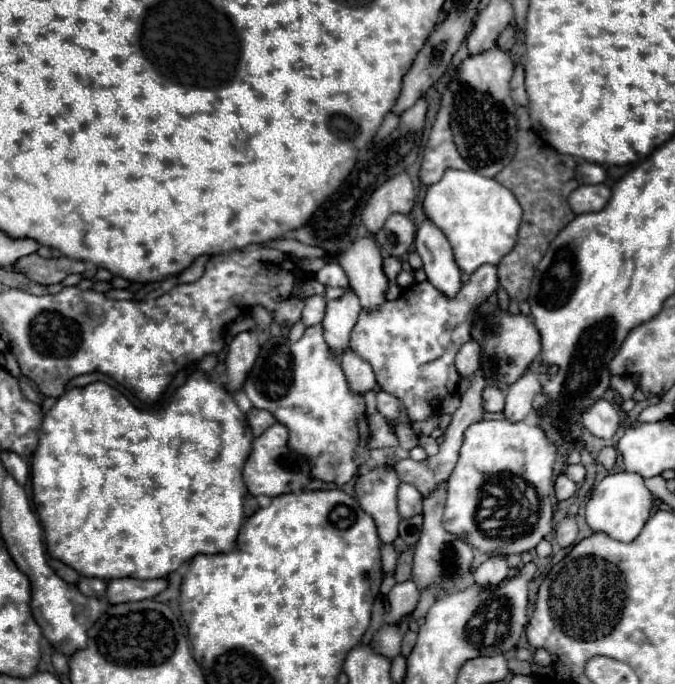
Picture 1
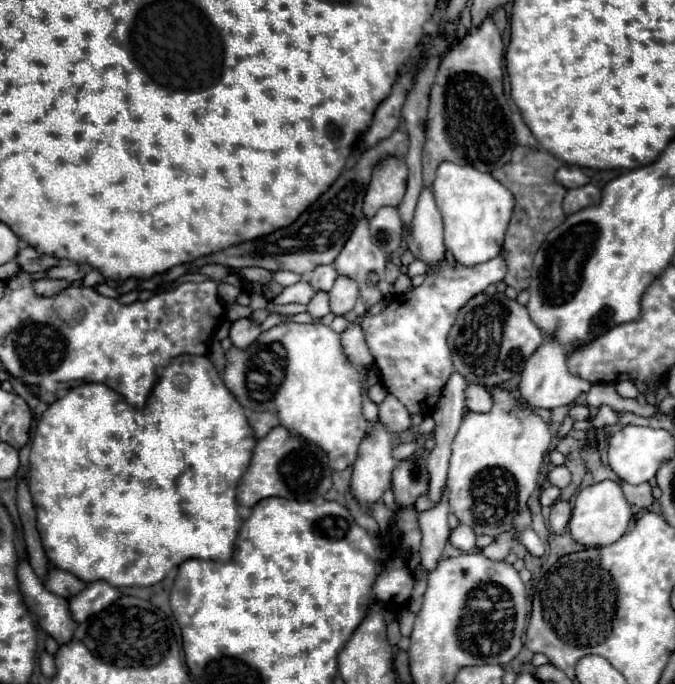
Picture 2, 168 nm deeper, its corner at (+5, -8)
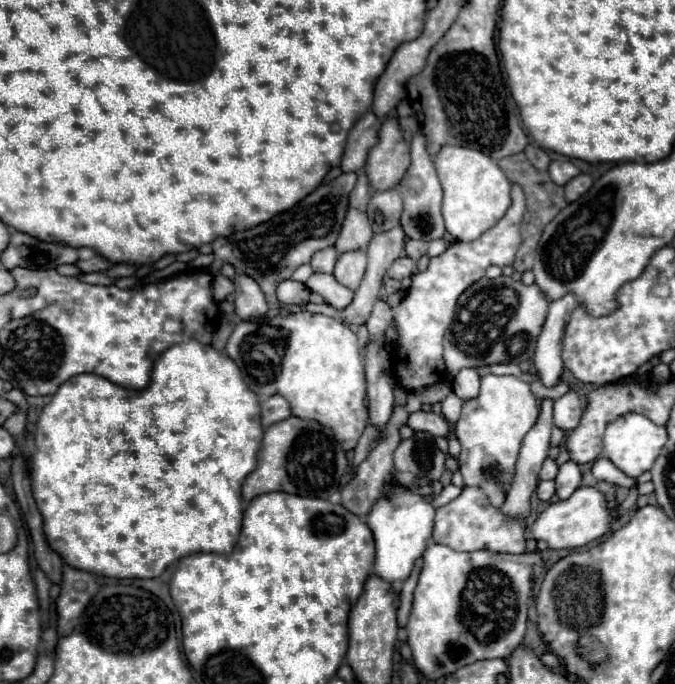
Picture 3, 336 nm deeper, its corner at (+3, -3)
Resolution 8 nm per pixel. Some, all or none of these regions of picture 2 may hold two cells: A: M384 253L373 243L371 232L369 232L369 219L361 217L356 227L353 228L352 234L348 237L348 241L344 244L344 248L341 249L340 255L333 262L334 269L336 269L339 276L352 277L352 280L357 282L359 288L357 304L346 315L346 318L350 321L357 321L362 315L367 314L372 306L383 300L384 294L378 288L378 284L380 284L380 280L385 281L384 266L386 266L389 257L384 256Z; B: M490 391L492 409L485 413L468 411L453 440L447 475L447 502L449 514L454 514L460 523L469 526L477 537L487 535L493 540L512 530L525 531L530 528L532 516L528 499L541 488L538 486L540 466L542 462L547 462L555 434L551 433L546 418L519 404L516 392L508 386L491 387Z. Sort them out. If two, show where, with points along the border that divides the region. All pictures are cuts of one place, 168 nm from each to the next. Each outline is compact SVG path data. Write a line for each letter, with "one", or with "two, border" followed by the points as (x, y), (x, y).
A: one
B: one

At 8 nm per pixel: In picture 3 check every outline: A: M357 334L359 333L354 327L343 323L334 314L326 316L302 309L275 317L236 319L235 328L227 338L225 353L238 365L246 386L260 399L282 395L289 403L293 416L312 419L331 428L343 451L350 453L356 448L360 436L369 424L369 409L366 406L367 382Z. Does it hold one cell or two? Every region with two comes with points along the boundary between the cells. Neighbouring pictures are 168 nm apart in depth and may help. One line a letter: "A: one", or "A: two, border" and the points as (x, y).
A: one

